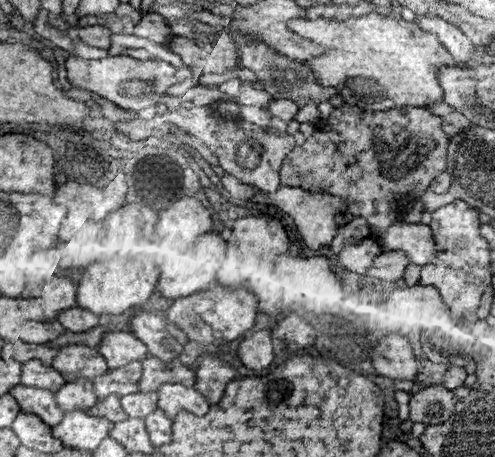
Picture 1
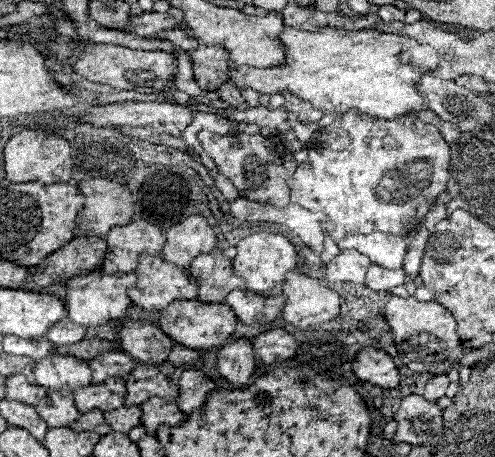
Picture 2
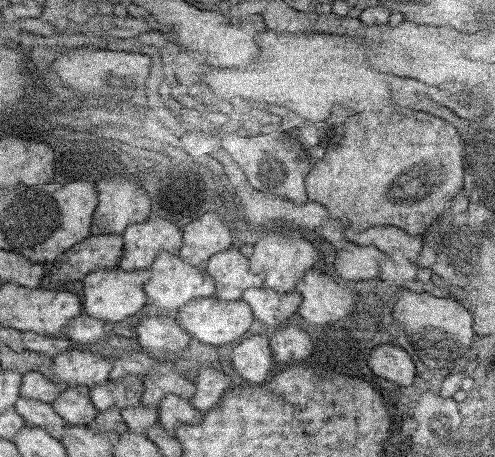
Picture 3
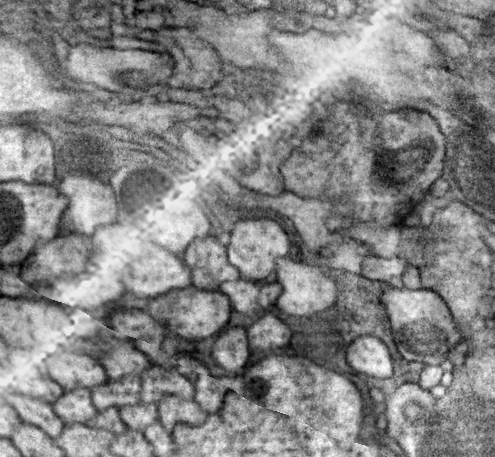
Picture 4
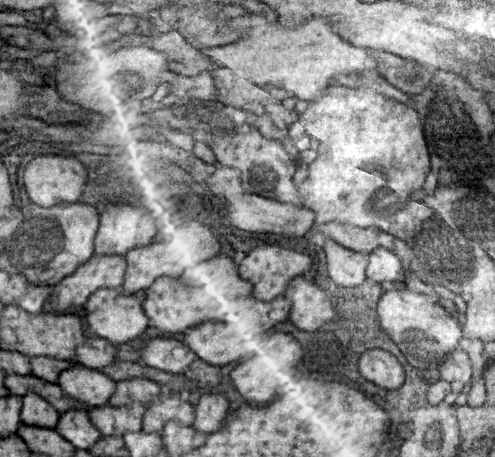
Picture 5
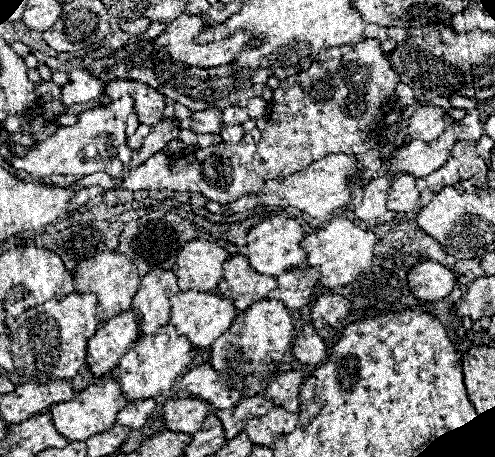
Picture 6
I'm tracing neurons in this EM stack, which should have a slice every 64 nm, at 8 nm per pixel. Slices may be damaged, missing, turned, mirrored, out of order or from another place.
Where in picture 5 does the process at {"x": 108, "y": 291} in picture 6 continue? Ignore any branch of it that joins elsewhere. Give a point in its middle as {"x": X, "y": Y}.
{"x": 123, "y": 229}

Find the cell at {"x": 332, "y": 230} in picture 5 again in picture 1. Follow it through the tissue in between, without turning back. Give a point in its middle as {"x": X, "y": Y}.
{"x": 415, "y": 239}

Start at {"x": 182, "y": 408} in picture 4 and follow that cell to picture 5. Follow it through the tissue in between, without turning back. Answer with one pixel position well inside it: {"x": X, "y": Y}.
{"x": 179, "y": 441}

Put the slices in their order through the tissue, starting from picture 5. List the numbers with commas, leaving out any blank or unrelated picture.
5, 3, 2, 4, 1, 6

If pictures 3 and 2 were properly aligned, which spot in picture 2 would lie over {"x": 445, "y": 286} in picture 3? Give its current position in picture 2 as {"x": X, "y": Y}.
{"x": 429, "y": 290}

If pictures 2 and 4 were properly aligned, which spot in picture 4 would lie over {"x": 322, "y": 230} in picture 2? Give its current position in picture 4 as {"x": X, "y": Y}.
{"x": 316, "y": 219}

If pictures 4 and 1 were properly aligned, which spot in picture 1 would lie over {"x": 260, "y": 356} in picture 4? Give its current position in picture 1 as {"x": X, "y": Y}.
{"x": 285, "y": 358}

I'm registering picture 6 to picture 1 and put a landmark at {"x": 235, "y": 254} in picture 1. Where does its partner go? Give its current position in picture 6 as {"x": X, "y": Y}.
{"x": 261, "y": 262}

